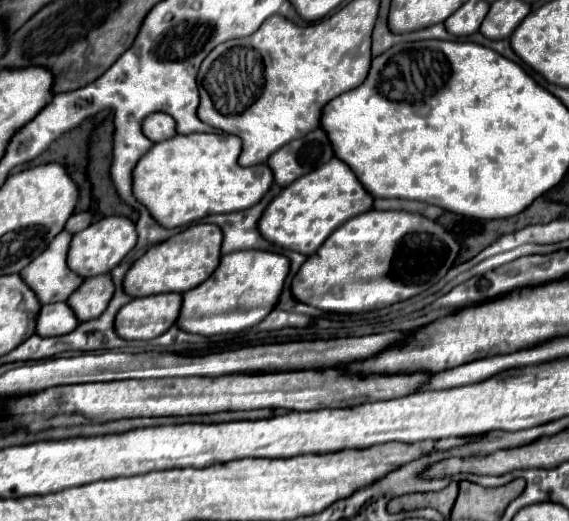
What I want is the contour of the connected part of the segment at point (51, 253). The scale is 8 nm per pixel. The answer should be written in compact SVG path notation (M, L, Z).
M62 231L60 237L56 237L48 249L28 265L28 269L20 271L22 279L36 293L40 303L68 301L72 291L76 291L84 281L84 277L68 269L66 255L70 241L72 233Z

